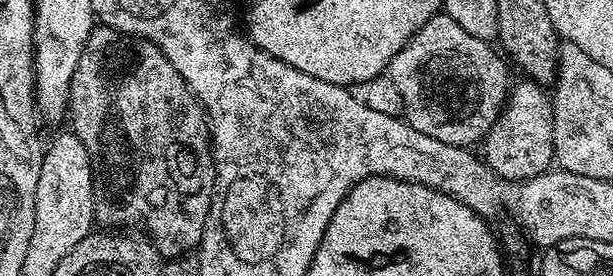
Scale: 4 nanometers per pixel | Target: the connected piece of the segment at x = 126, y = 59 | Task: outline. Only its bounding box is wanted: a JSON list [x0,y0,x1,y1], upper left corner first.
[69,23,215,259]

